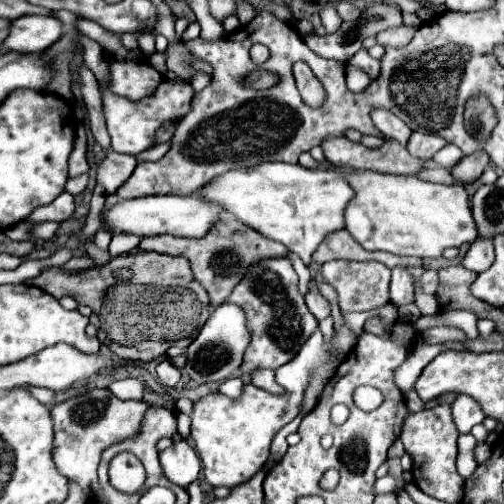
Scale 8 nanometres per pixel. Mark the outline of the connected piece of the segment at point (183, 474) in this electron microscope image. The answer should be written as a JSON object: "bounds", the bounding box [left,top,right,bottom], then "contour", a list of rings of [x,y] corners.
{"bounds":[160,439,200,487],"contour":[[[184,439],[174,441],[172,447],[164,449],[160,453],[160,463],[166,477],[180,487],[188,487],[192,481],[198,479],[200,457]]]}

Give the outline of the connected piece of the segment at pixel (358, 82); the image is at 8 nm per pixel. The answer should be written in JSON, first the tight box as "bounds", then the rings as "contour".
{"bounds":[346,65,370,93],"contour":[[[348,65],[348,69],[346,69],[346,83],[348,83],[350,91],[360,93],[360,91],[364,91],[370,85],[370,77],[366,73],[362,73],[360,67]]]}

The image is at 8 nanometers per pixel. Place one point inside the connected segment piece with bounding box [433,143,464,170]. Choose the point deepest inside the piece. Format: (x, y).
(448, 156)

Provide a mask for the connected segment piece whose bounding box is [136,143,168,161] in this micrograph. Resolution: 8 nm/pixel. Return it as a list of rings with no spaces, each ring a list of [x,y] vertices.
[[[158,143],[158,145],[154,145],[152,149],[146,149],[146,151],[138,153],[136,157],[138,157],[140,161],[156,161],[156,159],[162,157],[162,153],[166,153],[166,149],[168,149],[168,143]]]

